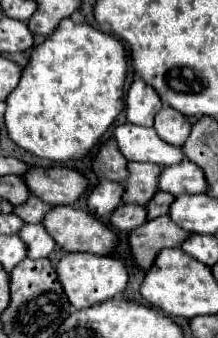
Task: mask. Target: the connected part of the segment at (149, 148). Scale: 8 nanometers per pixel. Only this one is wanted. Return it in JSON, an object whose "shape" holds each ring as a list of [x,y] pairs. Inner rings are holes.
{"shape":[[[121,124],[115,128],[115,138],[119,152],[129,162],[153,162],[159,166],[171,166],[183,160],[183,158],[171,158],[171,156],[183,156],[181,148],[169,146],[167,142],[159,140],[153,128]]]}

